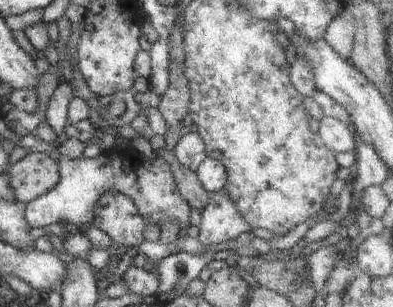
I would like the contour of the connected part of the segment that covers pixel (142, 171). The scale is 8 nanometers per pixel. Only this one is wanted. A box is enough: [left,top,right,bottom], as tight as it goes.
[25,146,190,236]

